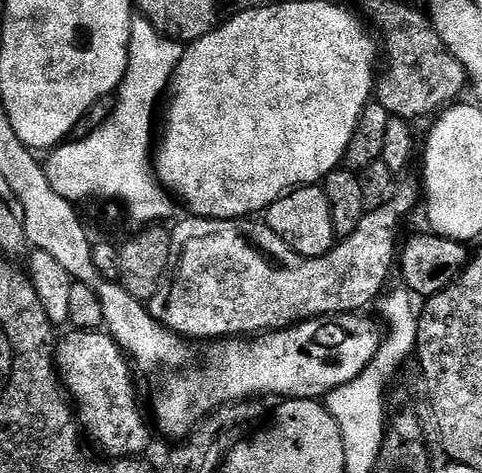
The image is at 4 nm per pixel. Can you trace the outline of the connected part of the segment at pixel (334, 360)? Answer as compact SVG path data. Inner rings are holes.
M366 313L327 315L257 337L227 337L211 342L201 371L192 372L190 379L174 380L159 395L154 411L152 407L157 430L159 427L174 441L181 441L211 411L228 403L262 397L258 395L321 400L360 377L376 357L384 340L384 331L377 318L369 319L368 316Z

